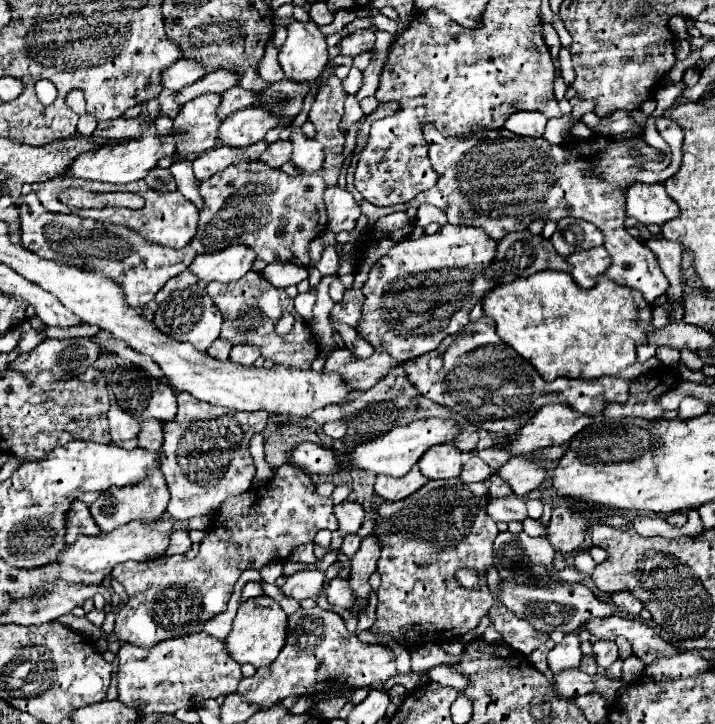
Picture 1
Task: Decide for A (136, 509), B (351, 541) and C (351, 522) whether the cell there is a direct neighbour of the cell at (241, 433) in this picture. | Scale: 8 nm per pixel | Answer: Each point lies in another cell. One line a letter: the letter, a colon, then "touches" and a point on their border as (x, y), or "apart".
A: touches (167, 489)
B: apart
C: apart

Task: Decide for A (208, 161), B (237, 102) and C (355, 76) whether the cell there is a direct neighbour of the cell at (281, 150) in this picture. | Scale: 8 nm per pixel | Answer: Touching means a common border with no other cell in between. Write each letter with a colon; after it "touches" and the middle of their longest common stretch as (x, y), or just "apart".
A: touches (263, 151)
B: apart
C: apart

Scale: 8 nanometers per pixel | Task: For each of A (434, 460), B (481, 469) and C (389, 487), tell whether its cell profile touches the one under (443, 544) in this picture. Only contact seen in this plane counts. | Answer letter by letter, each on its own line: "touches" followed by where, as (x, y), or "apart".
A: touches (444, 478)
B: touches (470, 482)
C: touches (407, 496)

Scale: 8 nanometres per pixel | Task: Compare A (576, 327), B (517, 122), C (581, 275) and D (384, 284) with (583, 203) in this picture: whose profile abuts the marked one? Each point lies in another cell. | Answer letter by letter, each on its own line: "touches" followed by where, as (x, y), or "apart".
A: touches (628, 287)
B: touches (519, 134)
C: touches (609, 257)
D: touches (475, 227)

